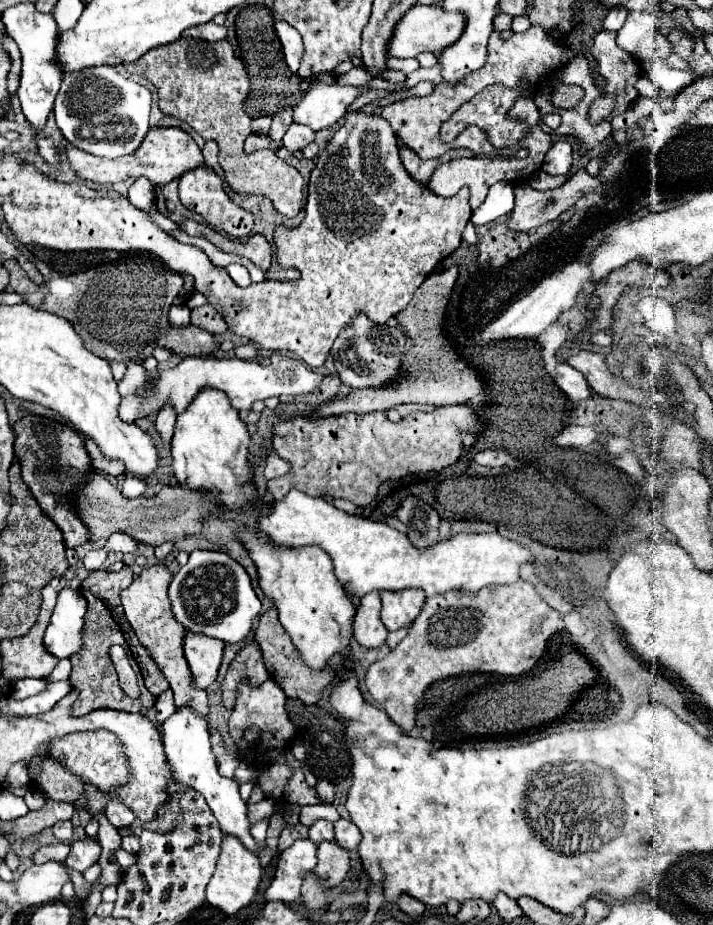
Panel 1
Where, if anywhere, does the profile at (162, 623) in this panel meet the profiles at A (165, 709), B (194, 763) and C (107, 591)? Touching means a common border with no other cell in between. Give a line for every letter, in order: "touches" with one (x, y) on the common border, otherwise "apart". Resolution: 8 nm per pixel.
A: touches (173, 696)
B: touches (192, 708)
C: touches (125, 588)

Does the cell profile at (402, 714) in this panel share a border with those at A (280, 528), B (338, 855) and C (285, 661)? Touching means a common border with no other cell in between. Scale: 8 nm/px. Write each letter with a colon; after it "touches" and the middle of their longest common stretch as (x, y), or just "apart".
A: touches (473, 590)
B: apart
C: apart

